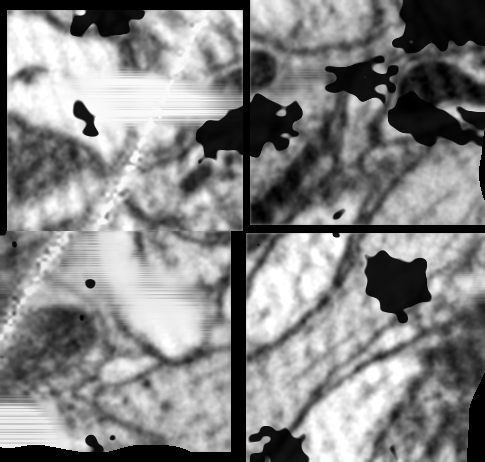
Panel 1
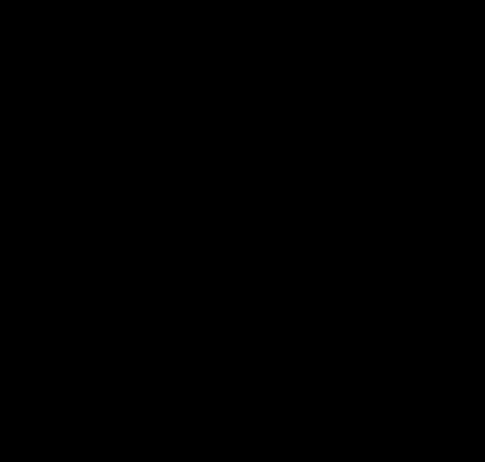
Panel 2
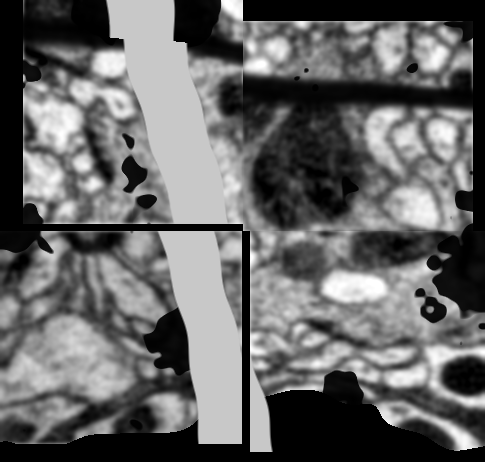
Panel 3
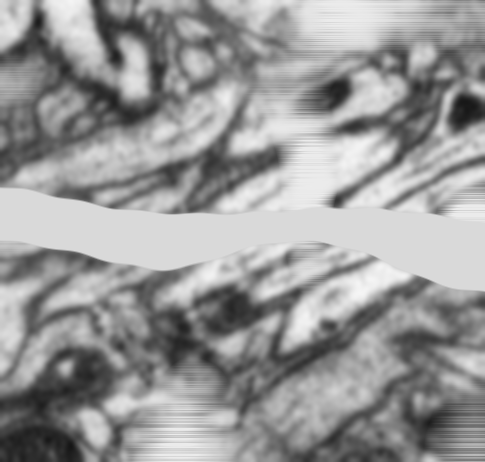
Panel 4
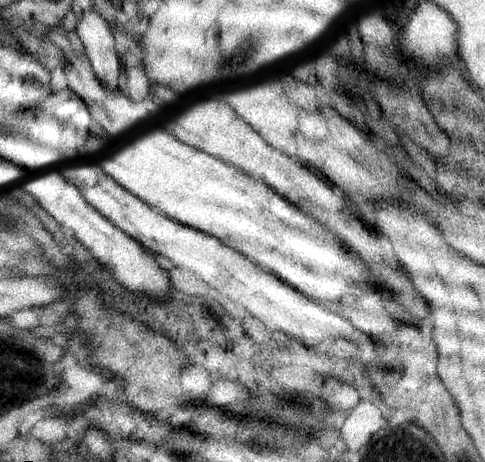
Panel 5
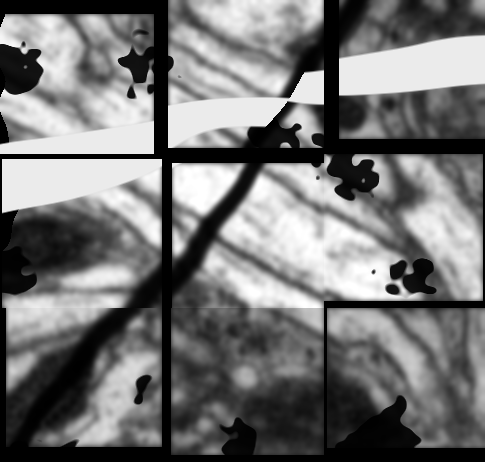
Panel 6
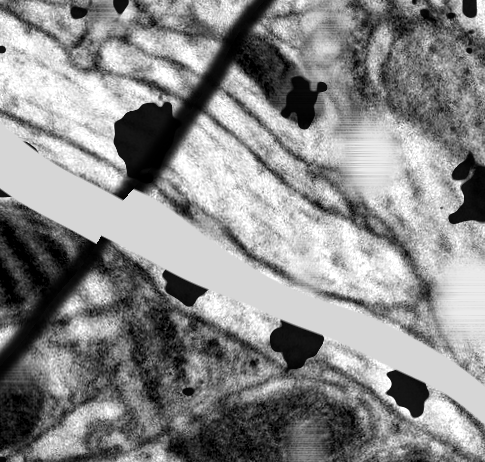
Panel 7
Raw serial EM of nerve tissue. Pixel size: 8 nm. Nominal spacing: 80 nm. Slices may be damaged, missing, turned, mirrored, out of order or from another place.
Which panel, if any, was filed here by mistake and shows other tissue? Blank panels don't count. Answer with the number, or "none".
3

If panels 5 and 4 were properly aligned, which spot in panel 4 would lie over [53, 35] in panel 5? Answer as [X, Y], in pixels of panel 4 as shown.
[484, 30]

